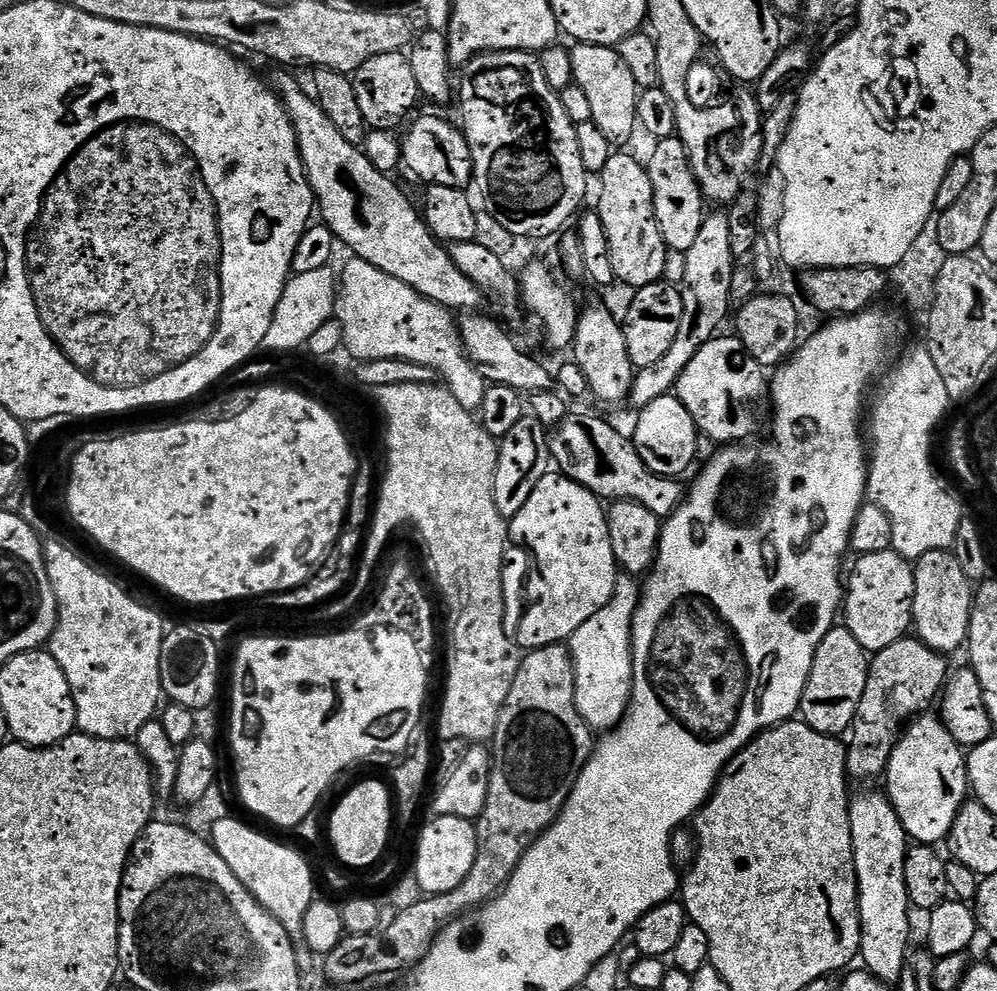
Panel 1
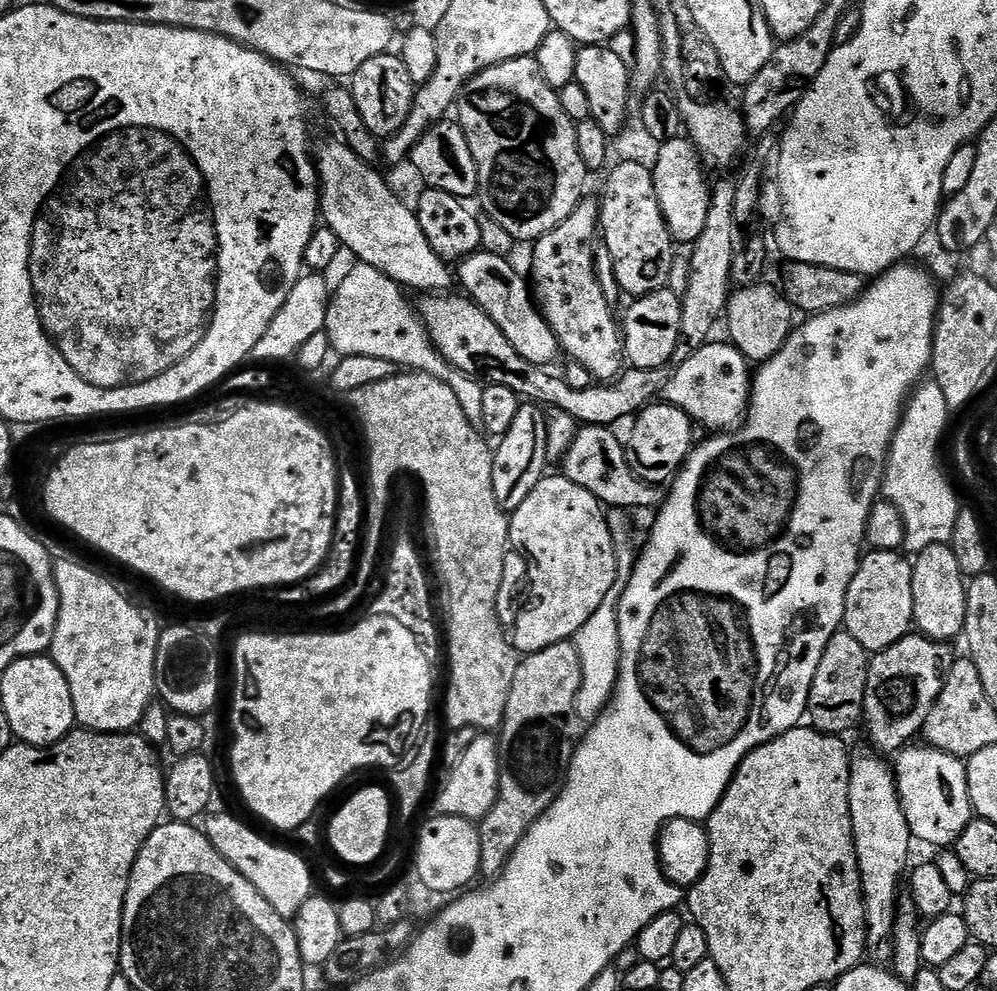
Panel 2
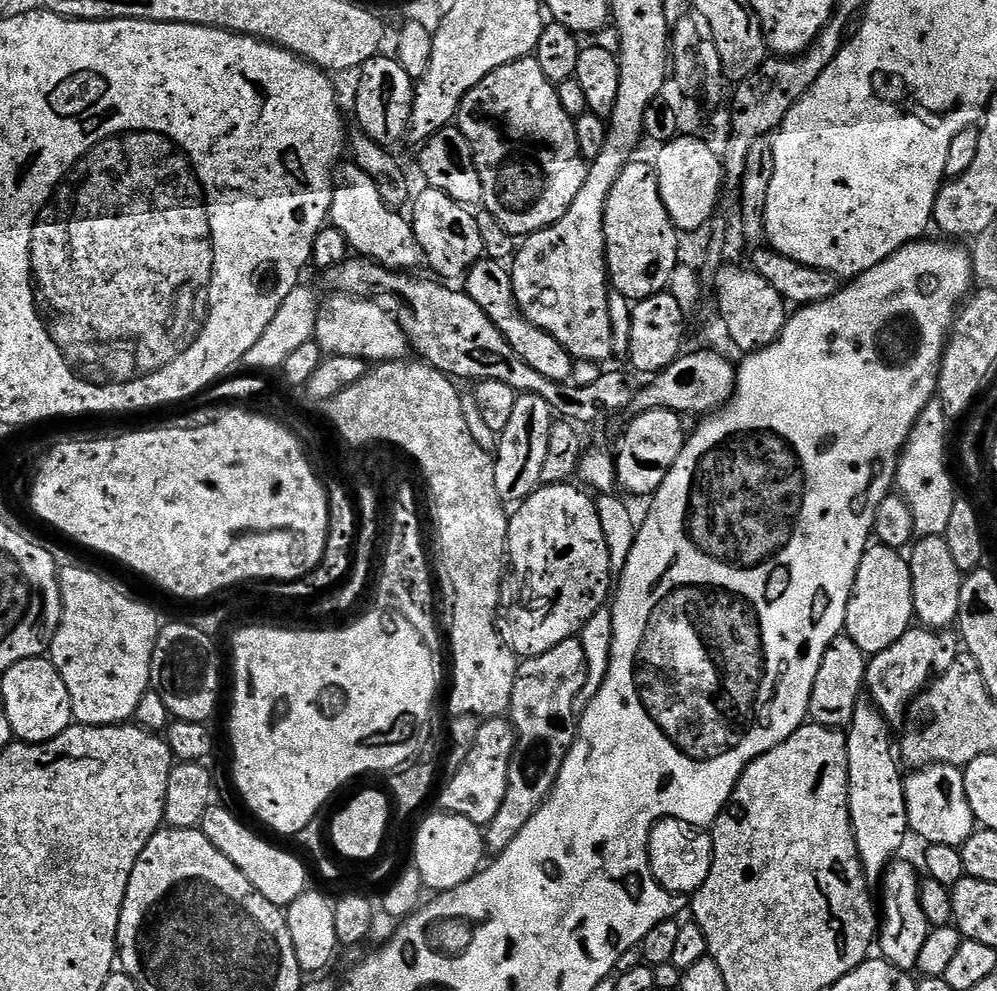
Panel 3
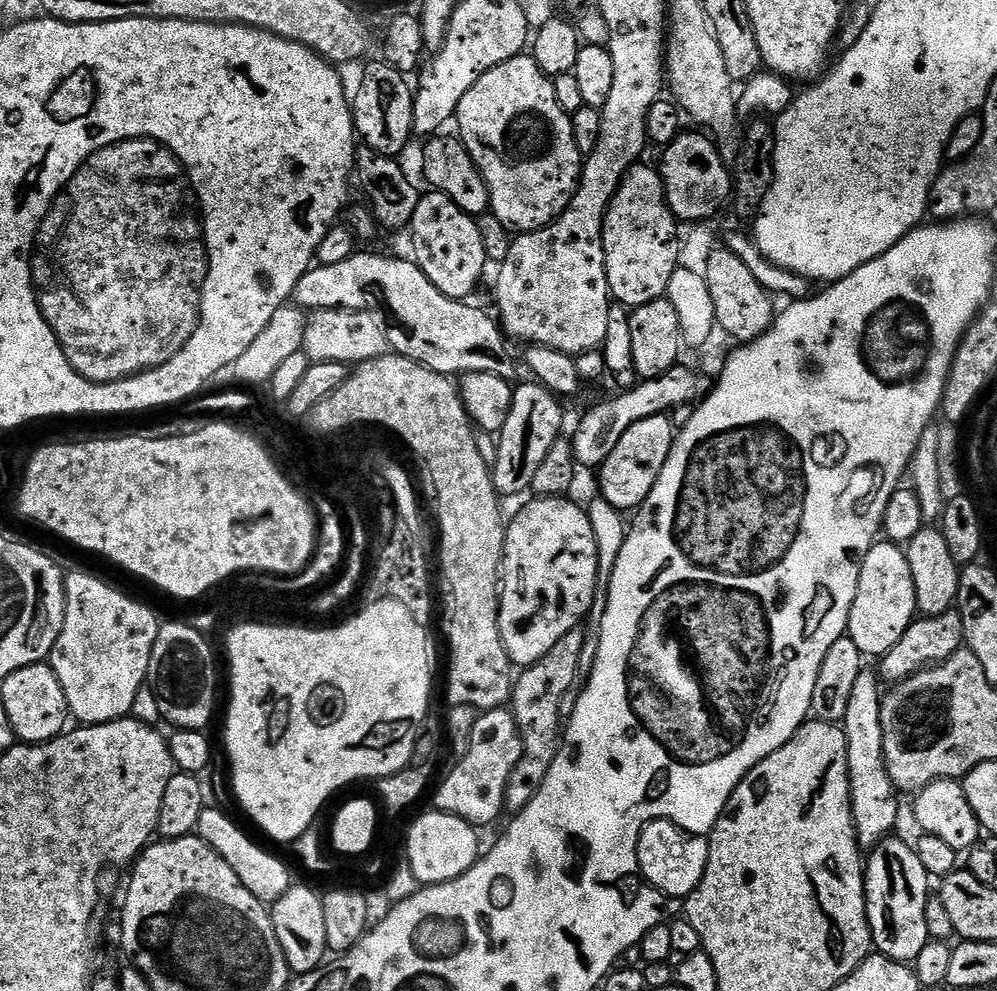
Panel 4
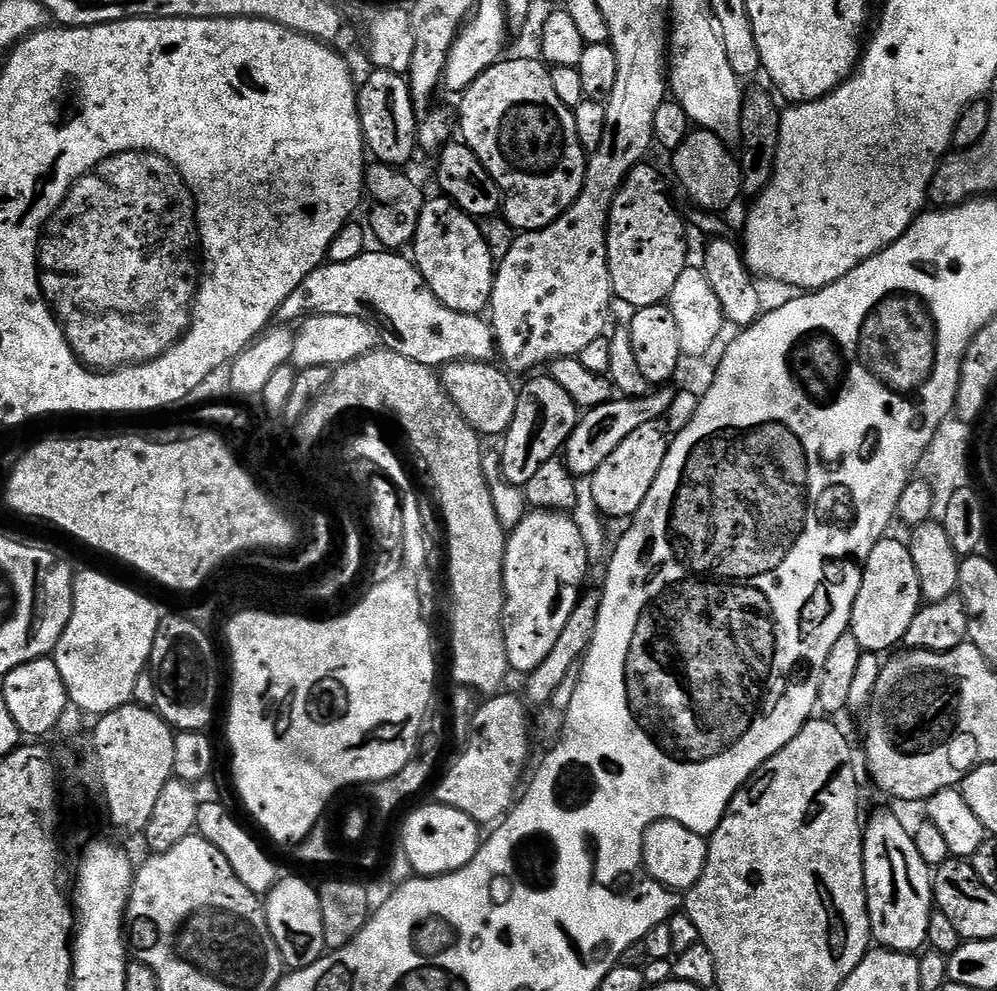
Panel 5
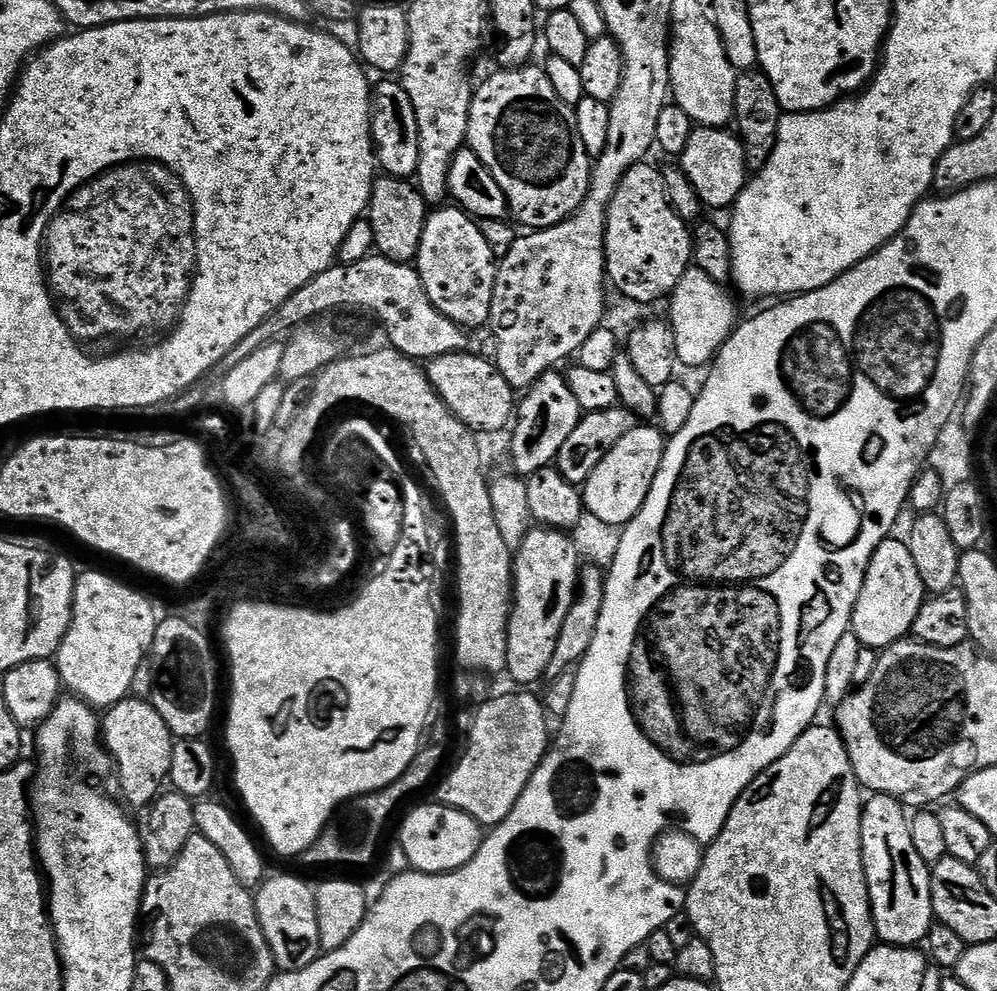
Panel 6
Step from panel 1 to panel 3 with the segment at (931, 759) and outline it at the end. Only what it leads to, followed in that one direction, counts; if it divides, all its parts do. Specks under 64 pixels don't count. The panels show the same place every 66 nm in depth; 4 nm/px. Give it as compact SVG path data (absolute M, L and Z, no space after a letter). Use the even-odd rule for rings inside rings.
M930 764L927 768L918 768L903 781L908 826L924 839L924 842L941 844L960 849L978 825L974 810L966 798L966 782L963 771L949 764Z

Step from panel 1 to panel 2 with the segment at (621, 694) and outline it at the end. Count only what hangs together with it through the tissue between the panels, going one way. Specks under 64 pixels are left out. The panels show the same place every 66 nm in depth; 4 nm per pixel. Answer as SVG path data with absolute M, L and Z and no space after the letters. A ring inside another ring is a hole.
M610 508L605 516L607 528L610 530L611 540L615 546L616 577L614 578L614 586L606 594L602 606L598 606L598 610L594 610L594 614L590 614L586 626L579 628L574 637L578 658L582 658L582 686L576 695L576 714L584 722L595 721L596 717L607 708L608 702L612 698L612 691L616 689L616 679L620 673L618 608L638 555L630 538L629 513L622 508Z

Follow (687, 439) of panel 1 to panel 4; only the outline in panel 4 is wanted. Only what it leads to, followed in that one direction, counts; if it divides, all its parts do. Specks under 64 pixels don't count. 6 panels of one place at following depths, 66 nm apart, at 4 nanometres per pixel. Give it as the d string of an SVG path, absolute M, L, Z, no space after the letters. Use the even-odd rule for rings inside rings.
M662 415L642 418L642 422L634 422L634 426L630 426L630 430L626 430L626 434L622 434L622 438L618 438L618 446L614 446L614 450L610 450L610 458L606 458L606 462L601 464L598 469L598 475L600 475L598 492L610 506L619 510L639 509L650 494L650 490L654 490L654 482L658 482L658 474L662 474L662 466L666 466L666 458L670 458L672 443L676 440L676 432L668 419L667 415Z

